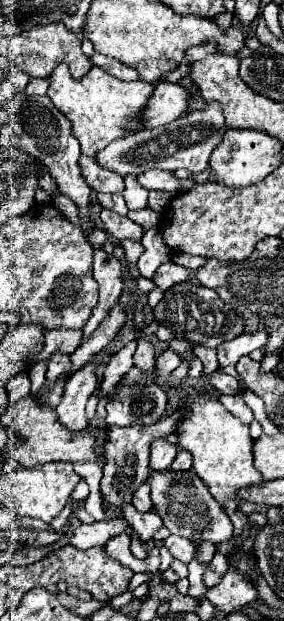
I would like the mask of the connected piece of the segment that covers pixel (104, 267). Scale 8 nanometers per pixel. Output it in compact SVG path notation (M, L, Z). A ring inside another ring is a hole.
M95 250L93 274L99 284L99 302L93 308L89 322L83 328L83 342L89 340L89 334L93 334L99 322L105 320L105 316L109 314L109 306L113 306L113 302L119 300L119 294L123 290L121 262L115 256L109 256L105 250Z

